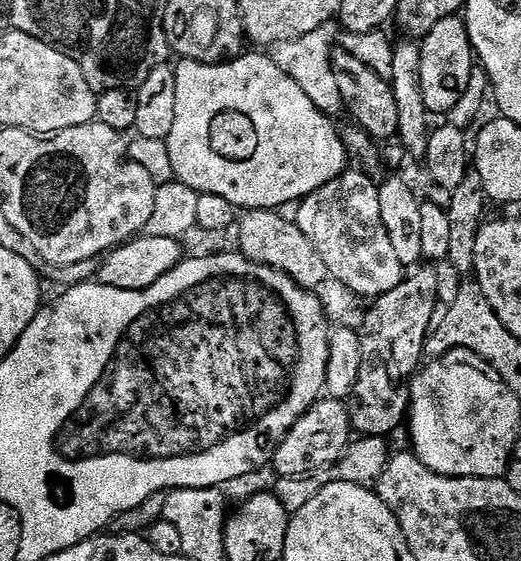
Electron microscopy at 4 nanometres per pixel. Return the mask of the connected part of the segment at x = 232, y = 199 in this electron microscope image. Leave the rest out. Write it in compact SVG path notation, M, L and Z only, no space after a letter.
M250 52L243 53L241 58L234 58L230 62L220 62L217 66L209 66L203 62L187 62L185 60L177 63L174 75L176 76L176 120L172 120L172 132L166 137L166 143L168 144L168 156L172 156L172 168L174 169L174 177L177 181L188 184L188 188L192 188L197 194L211 194L212 196L224 196L224 200L228 200L235 208L241 208L243 211L247 210L278 210L283 208L291 202L291 204L297 204L302 201L303 198L307 198L312 192L316 192L320 188L324 188L324 184L328 184L333 178L339 178L347 169L348 163L348 151L344 143L343 137L338 134L334 128L331 115L323 112L320 108L316 108L316 104L312 104L312 100L308 100L308 95L300 89L300 84L296 84L296 80L292 80L292 76L288 76L288 72L280 72L280 68L276 68L273 57L264 55L262 52L254 52L258 54L250 54Z

